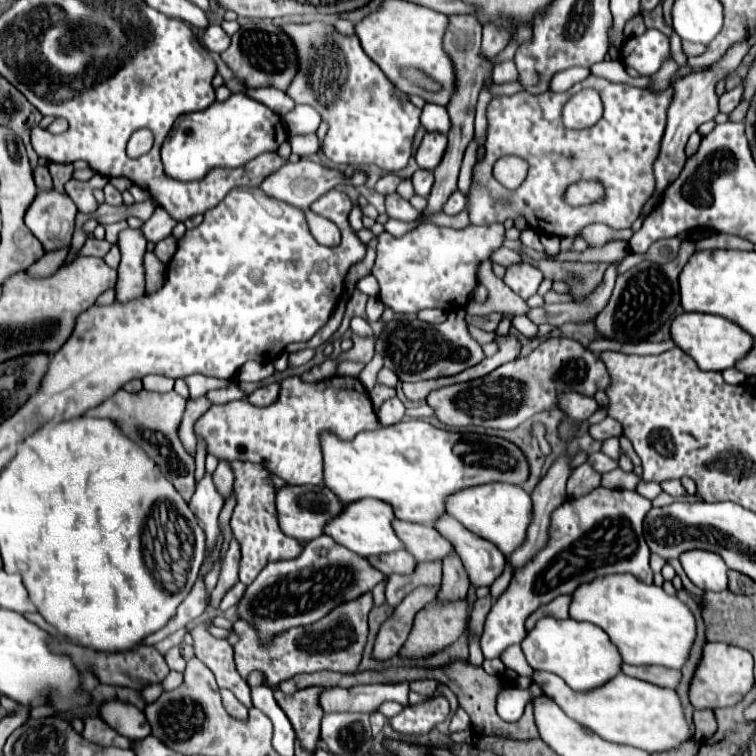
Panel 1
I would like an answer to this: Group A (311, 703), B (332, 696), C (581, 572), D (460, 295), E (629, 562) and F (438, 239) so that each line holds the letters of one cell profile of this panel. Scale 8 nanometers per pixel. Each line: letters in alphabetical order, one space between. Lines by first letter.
A
B
C E
D F

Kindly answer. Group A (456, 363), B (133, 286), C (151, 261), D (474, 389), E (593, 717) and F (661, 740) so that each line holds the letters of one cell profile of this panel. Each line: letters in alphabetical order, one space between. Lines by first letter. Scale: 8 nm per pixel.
A
B
C
D
E F

